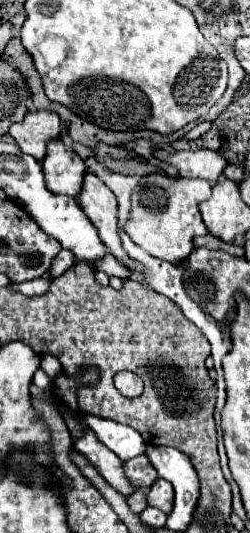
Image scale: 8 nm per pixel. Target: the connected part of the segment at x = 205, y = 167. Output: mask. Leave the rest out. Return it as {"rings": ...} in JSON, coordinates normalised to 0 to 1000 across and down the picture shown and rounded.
{"rings":[[[612,281],[612,293],[644,304],[668,304],[708,315],[716,334],[804,334],[828,341],[860,341],[884,326],[908,304],[836,285],[836,281],[748,281],[748,285],[660,285],[660,281]]]}

